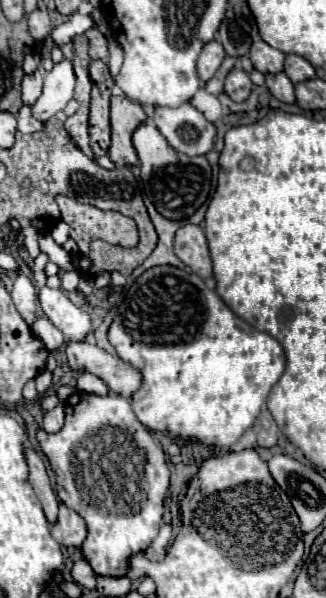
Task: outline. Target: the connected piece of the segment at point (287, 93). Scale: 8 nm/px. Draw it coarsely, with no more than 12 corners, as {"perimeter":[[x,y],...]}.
{"perimeter":[[285,72],[267,74],[267,88],[281,102],[295,102],[293,82]]}

